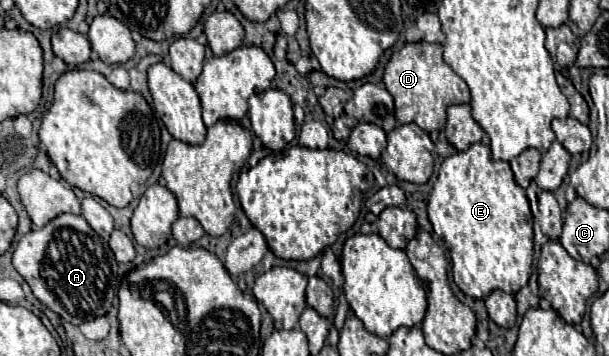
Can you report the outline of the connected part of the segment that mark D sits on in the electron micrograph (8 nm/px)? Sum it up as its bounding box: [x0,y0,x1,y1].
[383,42,469,132]

